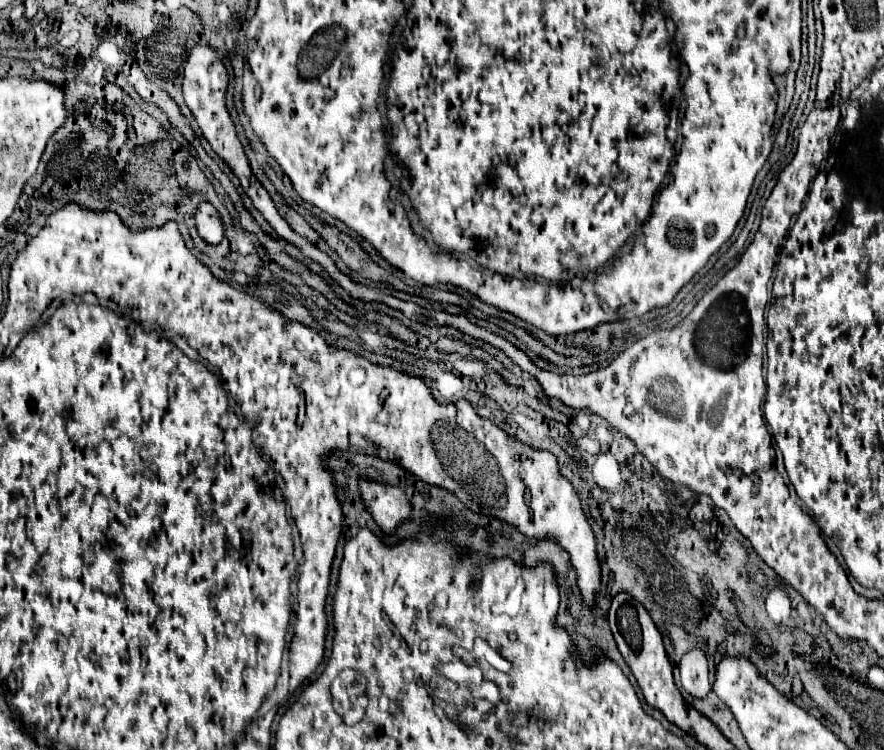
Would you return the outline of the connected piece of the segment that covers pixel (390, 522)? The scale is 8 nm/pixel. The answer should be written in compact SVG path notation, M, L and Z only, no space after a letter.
M365 480L359 488L367 510L385 532L393 532L409 516L409 500L399 488L383 484L381 480Z

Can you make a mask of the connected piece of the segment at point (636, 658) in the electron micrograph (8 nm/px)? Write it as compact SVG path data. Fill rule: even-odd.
M619 592L613 598L611 608L609 608L609 626L615 636L617 648L619 648L621 656L625 658L627 666L631 668L633 676L637 678L649 706L661 710L671 722L675 722L679 728L683 728L687 732L699 732L699 730L703 730L701 726L715 726L713 722L705 720L705 716L701 716L701 712L697 712L691 704L687 704L685 698L681 696L679 688L675 686L671 660L669 660L665 646L663 646L663 636L657 630L647 608L641 602L637 602L627 592ZM633 644L637 644L637 648L633 648Z

